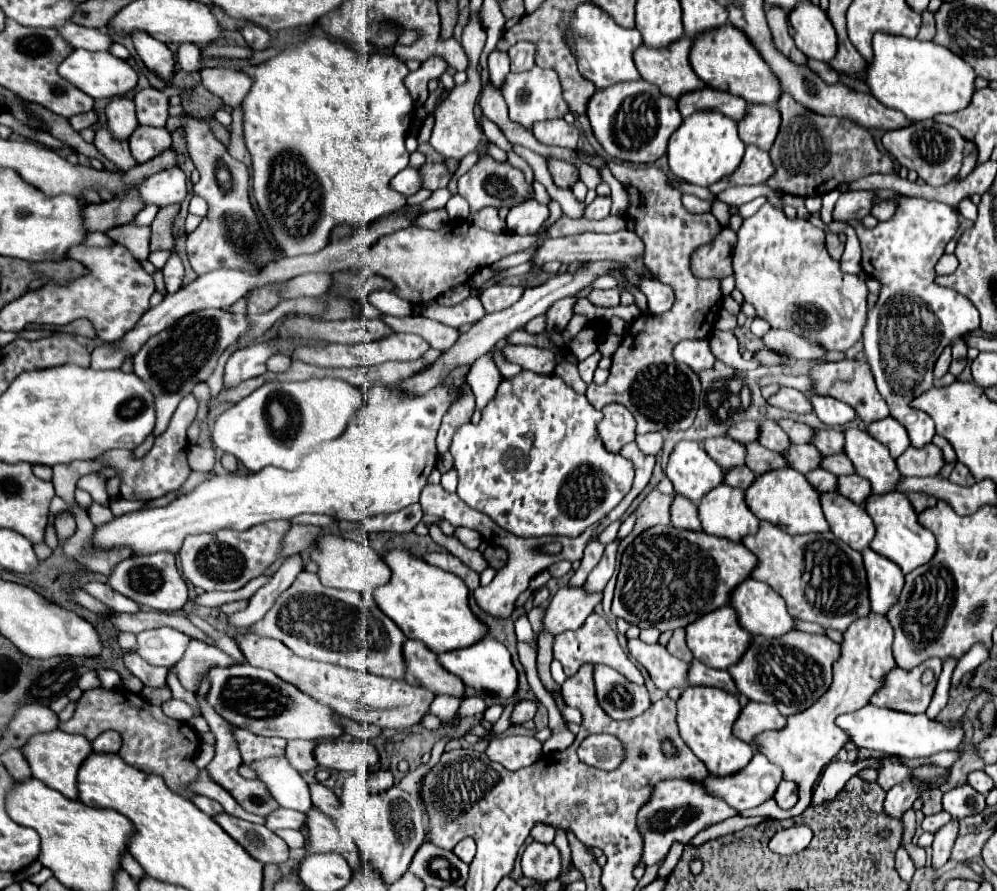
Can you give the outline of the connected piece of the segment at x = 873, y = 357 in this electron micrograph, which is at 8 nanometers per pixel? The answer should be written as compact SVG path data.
M877 190L877 194L881 194L879 202L887 198L897 202L893 218L871 230L863 228L859 220L849 222L861 242L863 272L871 272L883 284L863 330L865 358L875 376L879 394L889 404L891 416L905 426L911 444L921 448L931 442L935 426L929 414L909 406L909 402L933 388L933 366L939 354L953 340L979 328L979 312L967 298L935 282L935 264L959 226L955 210L947 204L903 196L895 190Z

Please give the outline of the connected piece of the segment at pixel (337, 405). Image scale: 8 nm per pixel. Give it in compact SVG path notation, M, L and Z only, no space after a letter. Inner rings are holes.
M335 378L267 382L225 410L217 418L211 436L217 448L237 456L251 472L259 472L265 466L295 470L311 446L339 438L363 404L365 392L361 388Z

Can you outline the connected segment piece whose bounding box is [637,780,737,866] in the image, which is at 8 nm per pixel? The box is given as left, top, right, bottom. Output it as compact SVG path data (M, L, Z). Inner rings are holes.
M689 780L659 782L653 788L653 798L645 802L645 806L641 806L641 812L637 812L637 828L641 830L641 836L645 842L641 852L641 864L643 866L659 864L669 852L673 842L687 844L701 830L725 818L731 818L735 814L737 812L731 806L727 806L723 800L705 794L697 782L689 782Z

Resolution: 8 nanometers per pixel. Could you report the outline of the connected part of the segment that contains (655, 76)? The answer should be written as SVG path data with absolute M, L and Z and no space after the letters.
M683 36L677 42L673 42L667 48L649 48L649 46L639 46L633 54L637 70L641 72L641 78L655 84L661 94L671 96L671 98L681 98L683 94L689 94L691 90L699 90L705 88L705 82L701 82L701 78L697 78L697 74L693 72L691 64L689 64L689 52L691 52L691 38Z

